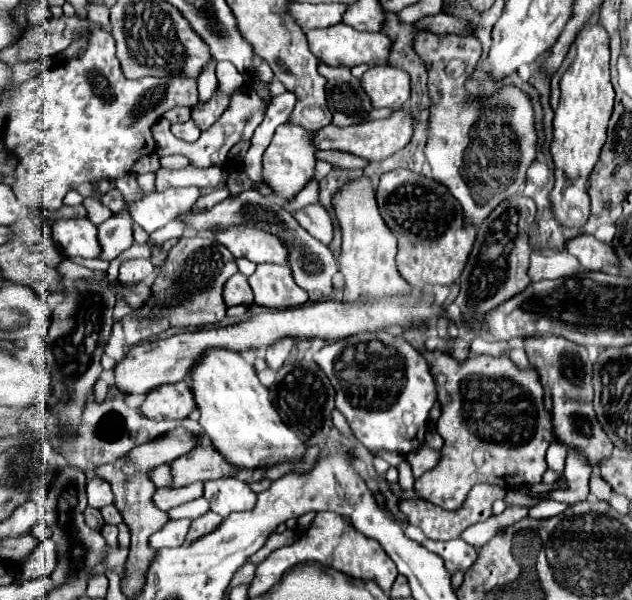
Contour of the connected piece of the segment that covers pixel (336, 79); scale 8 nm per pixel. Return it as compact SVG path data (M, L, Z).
M320 65L318 71L328 79L326 99L328 109L334 115L334 125L348 127L366 123L366 115L374 109L366 91L362 91L360 79L350 73L346 67L326 67Z

